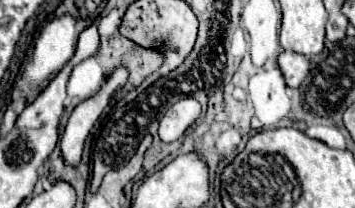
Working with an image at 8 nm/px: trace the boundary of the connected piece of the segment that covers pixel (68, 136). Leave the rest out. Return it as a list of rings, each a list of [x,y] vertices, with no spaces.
[[[125,68],[115,70],[113,78],[109,78],[93,98],[81,102],[73,110],[73,114],[71,114],[67,126],[65,126],[65,132],[61,136],[61,144],[59,144],[61,146],[61,156],[63,156],[67,166],[73,166],[73,168],[79,166],[85,138],[89,136],[93,124],[97,122],[97,118],[101,116],[101,112],[109,104],[111,96],[119,88],[123,88],[125,82],[127,82],[127,70]]]

